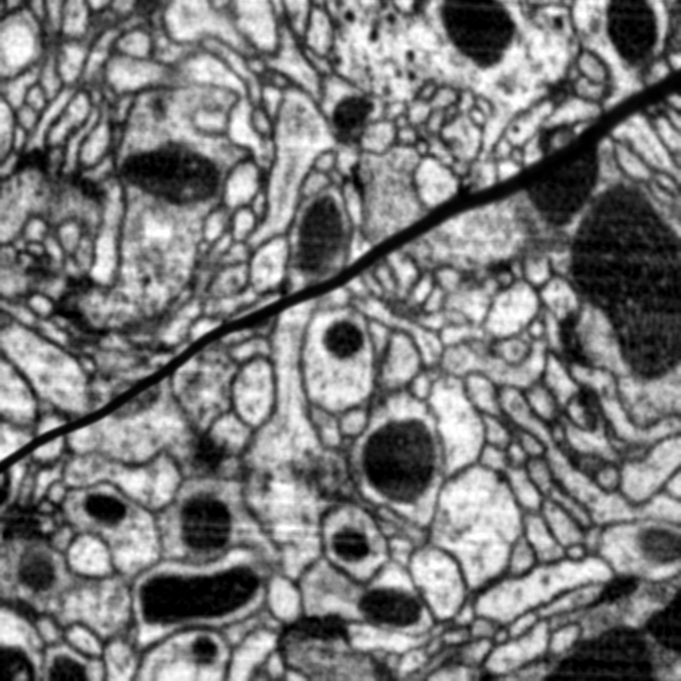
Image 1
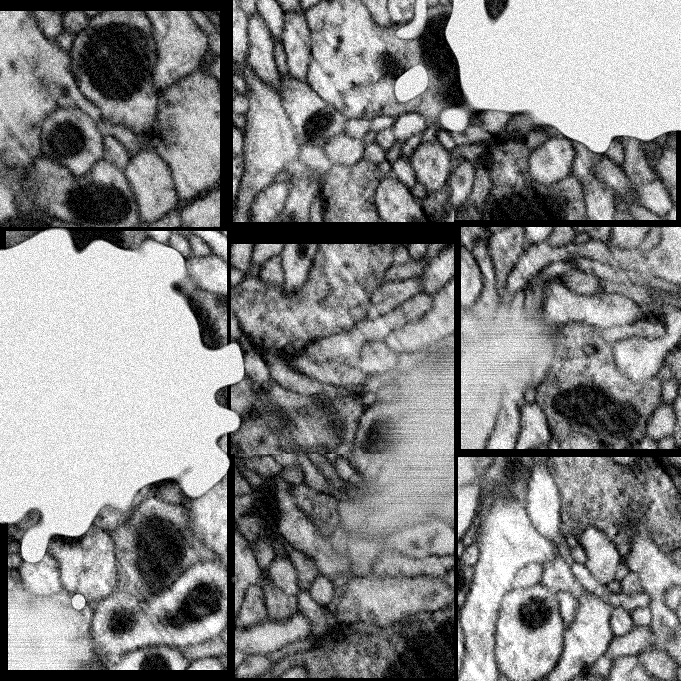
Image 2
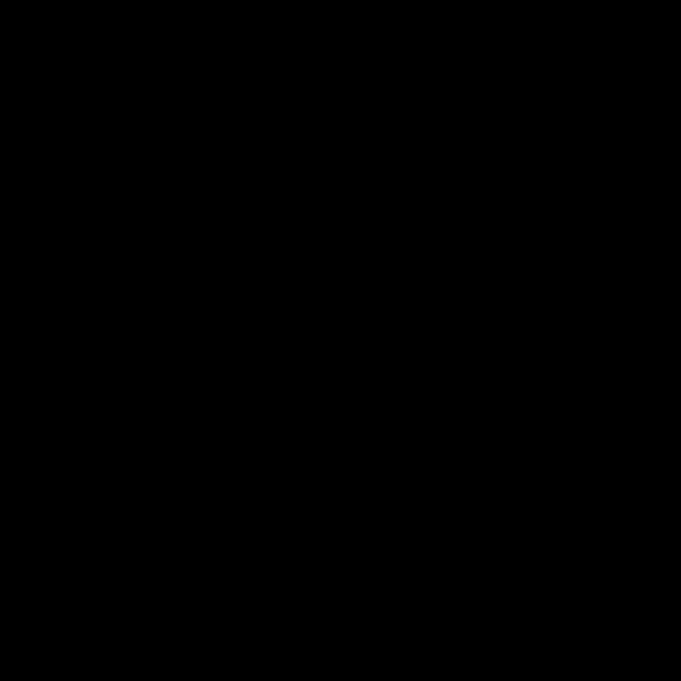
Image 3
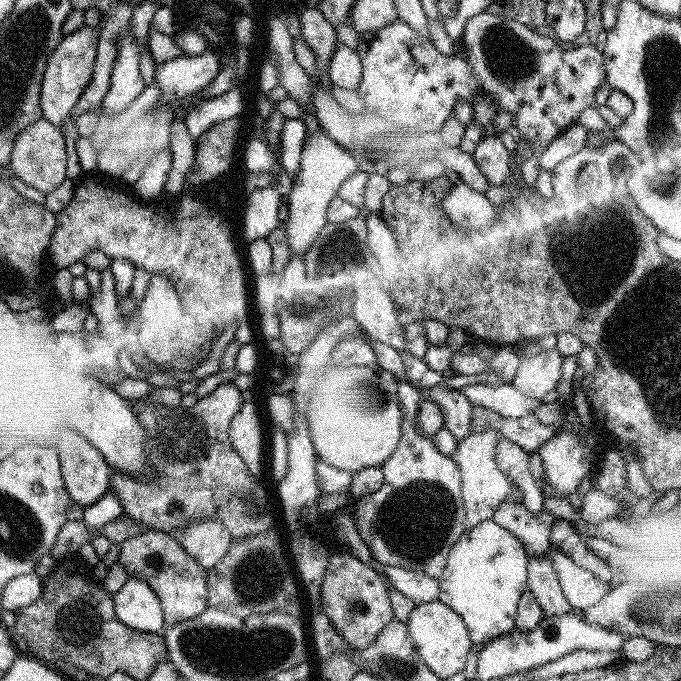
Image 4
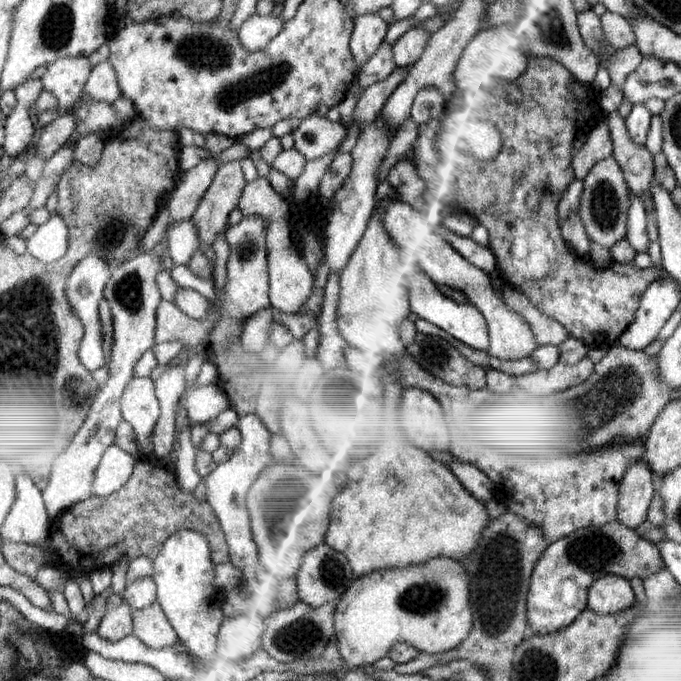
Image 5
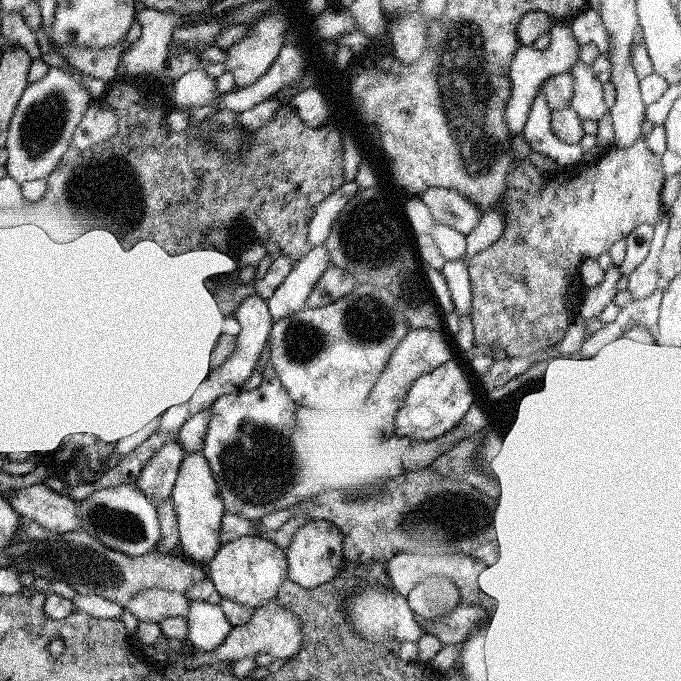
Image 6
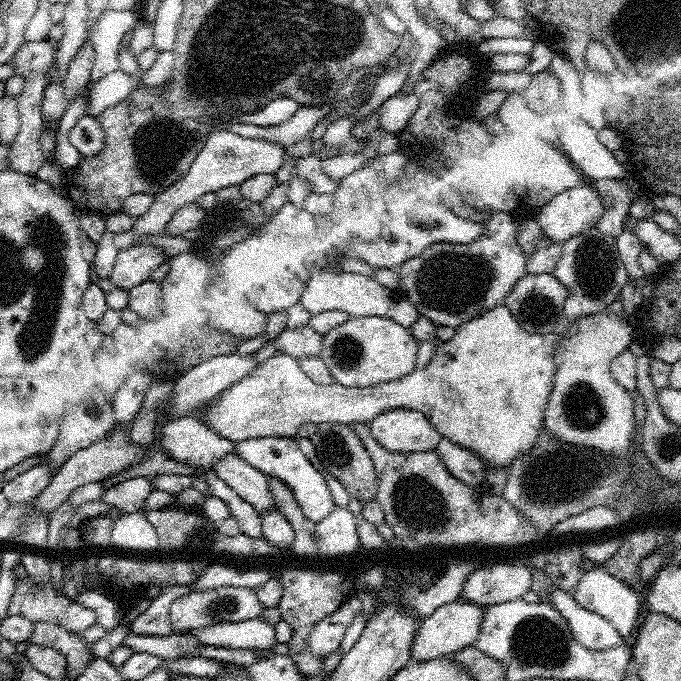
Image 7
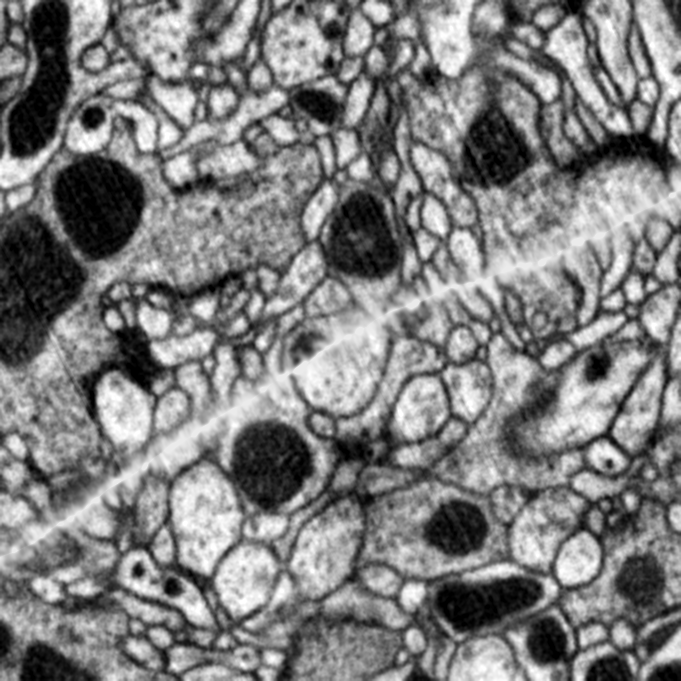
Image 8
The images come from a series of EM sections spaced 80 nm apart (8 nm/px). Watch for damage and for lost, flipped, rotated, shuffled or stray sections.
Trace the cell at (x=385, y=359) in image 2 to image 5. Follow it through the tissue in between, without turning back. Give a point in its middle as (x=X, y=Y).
(x=511, y=337)

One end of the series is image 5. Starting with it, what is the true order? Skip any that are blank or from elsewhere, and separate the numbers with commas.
5, 7, 2, 1, 4, 8, 6

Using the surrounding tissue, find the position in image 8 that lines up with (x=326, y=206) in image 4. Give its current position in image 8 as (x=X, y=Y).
(x=375, y=166)

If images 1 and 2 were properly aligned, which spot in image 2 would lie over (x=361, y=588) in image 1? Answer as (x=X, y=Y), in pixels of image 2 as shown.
(x=75, y=185)

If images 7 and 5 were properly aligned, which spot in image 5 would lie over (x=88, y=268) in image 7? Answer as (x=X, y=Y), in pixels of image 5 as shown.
(x=215, y=138)

